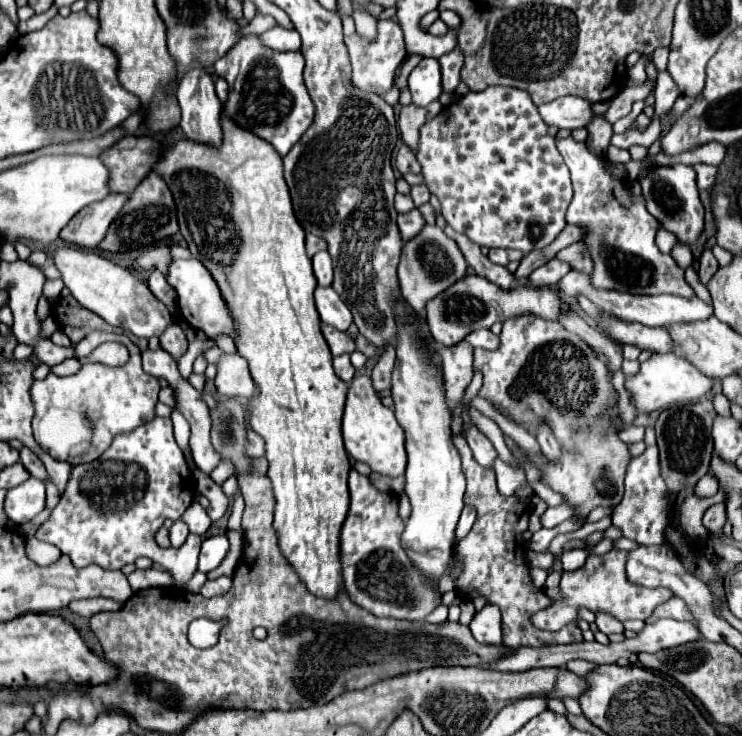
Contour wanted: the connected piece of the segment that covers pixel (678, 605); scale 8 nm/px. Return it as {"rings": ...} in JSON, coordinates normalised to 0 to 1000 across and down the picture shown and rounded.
{"rings":[[[907,811],[907,814],[902,814],[902,819],[894,819],[891,825],[885,825],[885,830],[869,846],[880,846],[880,844],[885,844],[891,838],[904,838],[904,841],[912,841],[912,844],[929,844],[937,852],[942,852],[939,849],[939,841],[929,830],[926,819],[920,814],[915,814],[915,811]]]}

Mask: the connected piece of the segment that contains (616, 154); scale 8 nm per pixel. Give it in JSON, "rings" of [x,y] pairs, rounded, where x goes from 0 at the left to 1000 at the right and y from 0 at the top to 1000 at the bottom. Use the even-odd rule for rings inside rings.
{"rings":[[[822,197],[817,213],[822,220],[844,223],[850,217],[850,211],[846,204],[834,202]]]}

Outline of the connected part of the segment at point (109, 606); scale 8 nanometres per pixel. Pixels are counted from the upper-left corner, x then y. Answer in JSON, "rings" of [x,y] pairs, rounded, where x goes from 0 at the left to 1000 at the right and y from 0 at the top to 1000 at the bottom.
{"rings":[[[125,811],[125,814],[109,814],[109,817],[98,817],[93,822],[93,827],[98,833],[106,833],[112,838],[125,838],[128,833],[136,833],[136,830],[158,830],[163,827],[166,822],[155,814],[142,814],[142,811]]]}

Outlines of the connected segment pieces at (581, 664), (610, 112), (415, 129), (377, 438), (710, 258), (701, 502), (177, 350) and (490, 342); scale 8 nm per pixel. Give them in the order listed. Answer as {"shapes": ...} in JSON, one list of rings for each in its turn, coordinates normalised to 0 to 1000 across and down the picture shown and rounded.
{"shapes":[[[[772,895],[772,898],[764,901],[764,909],[772,912],[772,914],[778,914],[778,917],[783,917],[783,920],[791,917],[791,914],[796,914],[796,912],[802,912],[802,906],[805,906],[805,901],[788,898],[788,895]]],[[[872,110],[867,118],[842,118],[829,135],[823,135],[823,143],[821,143],[821,148],[813,154],[813,159],[815,159],[821,167],[829,167],[832,162],[848,156],[853,140],[861,137],[861,135],[869,135],[869,132],[877,126],[877,121],[880,121],[877,110]]],[[[592,137],[578,140],[578,145],[543,145],[538,154],[538,175],[540,175],[540,186],[546,192],[546,197],[551,197],[557,205],[562,205],[565,200],[565,175],[575,167],[584,164],[592,154],[594,154],[597,143]]],[[[495,510],[476,512],[470,531],[468,531],[468,548],[462,561],[462,596],[465,610],[478,626],[495,629],[503,640],[535,648],[546,640],[549,632],[549,615],[546,615],[546,586],[535,575],[532,561],[513,548],[508,539],[500,515]]],[[[950,338],[942,352],[942,368],[939,368],[945,385],[953,385],[956,374],[961,374],[961,368],[966,368],[966,363],[969,363],[969,357],[966,357],[964,346],[958,344],[958,338]]],[[[969,664],[964,673],[958,675],[942,675],[937,670],[926,670],[920,683],[918,683],[918,700],[915,700],[915,708],[923,719],[923,724],[931,730],[931,732],[953,732],[956,730],[956,721],[947,716],[945,705],[947,705],[947,697],[964,686],[964,683],[977,683],[977,667]]],[[[230,439],[220,455],[214,458],[217,463],[217,471],[230,480],[236,488],[241,488],[247,480],[249,480],[249,471],[252,471],[252,461],[249,461],[249,452],[247,447],[239,442],[239,439]]],[[[646,447],[646,450],[637,450],[627,458],[627,463],[635,469],[635,471],[651,471],[651,474],[670,474],[673,471],[673,458],[664,455],[659,447]]]]}

